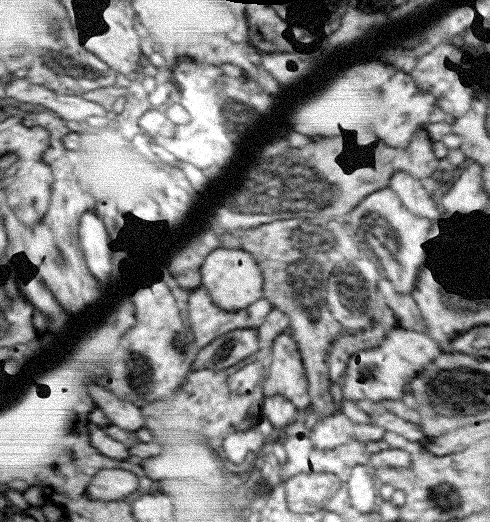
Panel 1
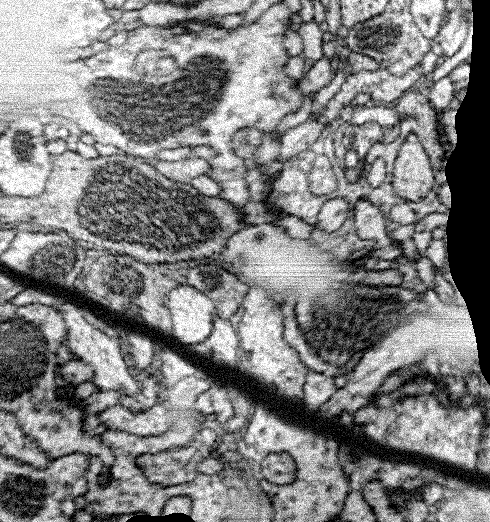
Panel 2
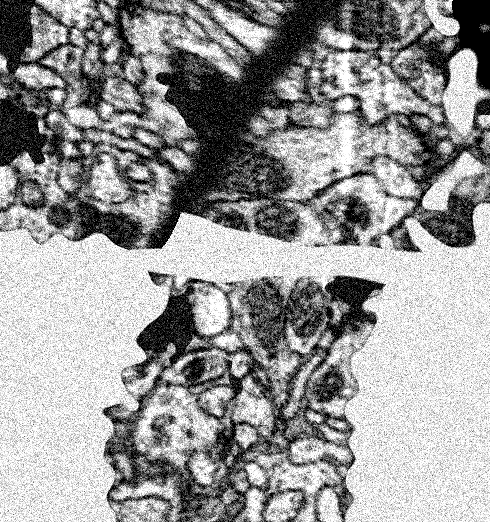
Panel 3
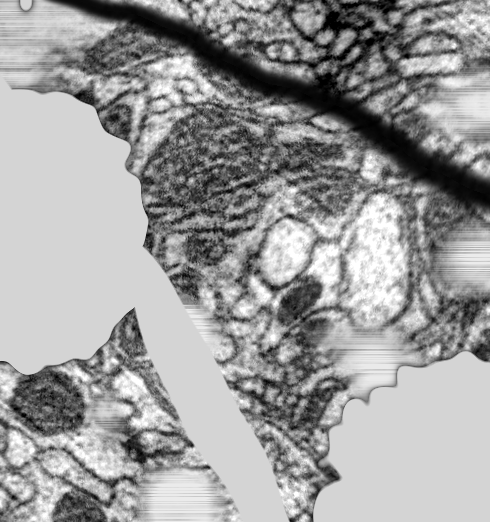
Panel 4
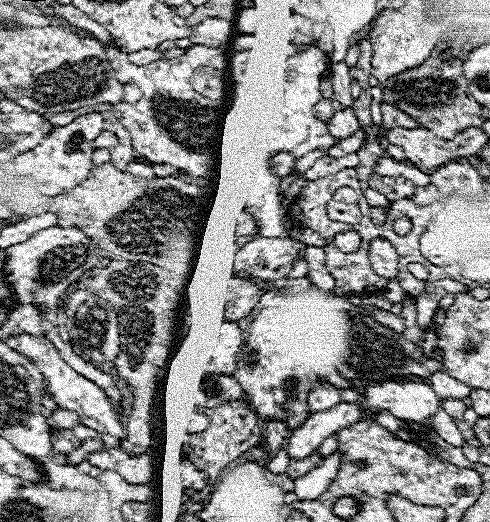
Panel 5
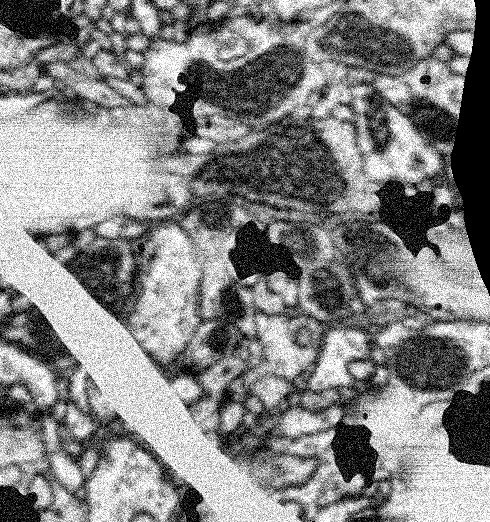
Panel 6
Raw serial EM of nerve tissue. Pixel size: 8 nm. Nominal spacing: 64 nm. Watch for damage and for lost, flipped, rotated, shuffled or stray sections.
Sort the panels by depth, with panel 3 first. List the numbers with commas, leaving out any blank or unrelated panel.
3, 1, 5, 2, 6, 4

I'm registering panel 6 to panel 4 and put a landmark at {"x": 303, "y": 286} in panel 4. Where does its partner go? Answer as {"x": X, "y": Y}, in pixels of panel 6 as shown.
{"x": 231, "y": 287}

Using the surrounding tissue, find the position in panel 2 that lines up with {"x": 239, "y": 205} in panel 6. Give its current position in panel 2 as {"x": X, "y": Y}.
{"x": 184, "y": 259}

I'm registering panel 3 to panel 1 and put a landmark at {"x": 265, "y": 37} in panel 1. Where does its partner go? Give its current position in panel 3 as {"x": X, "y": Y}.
{"x": 232, "y": 1}

